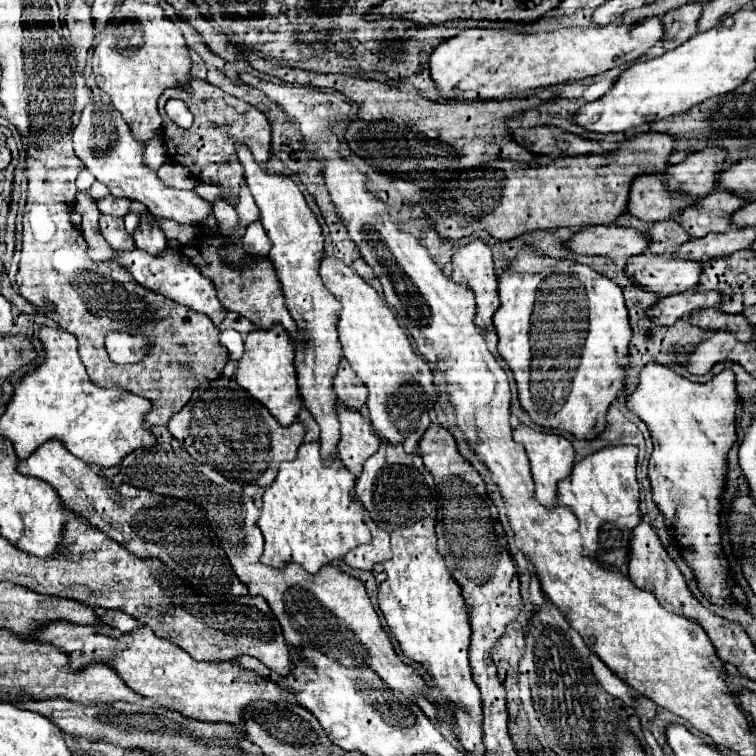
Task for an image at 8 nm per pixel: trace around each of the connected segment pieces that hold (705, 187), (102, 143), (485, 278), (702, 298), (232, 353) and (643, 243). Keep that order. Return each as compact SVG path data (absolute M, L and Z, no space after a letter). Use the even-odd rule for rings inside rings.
M709 144L705 150L689 154L681 164L673 164L665 172L665 182L669 190L687 192L693 198L703 198L711 190L717 188L717 168L727 158L727 152L717 146Z
M107 94L87 104L81 110L79 124L73 130L73 148L81 158L85 168L117 198L129 198L143 202L153 216L169 218L179 224L201 224L205 218L213 214L213 204L197 196L193 190L175 190L165 186L155 172L145 168L143 164L143 148L137 140L133 140L131 128L125 124L121 112L113 108ZM105 106L105 108L103 108Z
M481 238L471 240L455 252L451 264L453 280L467 282L467 286L475 292L475 324L479 328L493 328L493 314L499 308L499 296L489 244Z
M689 290L685 294L673 294L669 298L661 298L653 308L649 308L647 314L649 314L649 318L653 318L655 324L671 326L681 316L689 316L691 312L701 310L701 308L717 306L717 300L721 300L721 296L717 296L717 292Z
M227 330L227 338L219 338L221 344L228 350L229 358L238 362L244 352L243 336L239 332Z
M589 226L577 232L567 244L577 254L601 254L627 260L649 248L649 236L631 226Z

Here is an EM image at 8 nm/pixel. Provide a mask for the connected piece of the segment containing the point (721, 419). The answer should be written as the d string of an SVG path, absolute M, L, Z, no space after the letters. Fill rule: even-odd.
M649 362L639 370L639 384L633 394L627 396L627 408L635 412L649 428L653 438L653 454L649 458L649 480L653 488L653 500L665 516L665 524L673 528L677 540L689 552L683 552L683 558L695 572L701 592L711 598L715 604L725 604L731 596L729 590L729 568L719 556L719 498L725 484L727 452L737 440L735 434L735 410L737 410L737 392L735 392L735 374L725 368L711 382L691 382L685 376L679 376L673 368L659 362Z

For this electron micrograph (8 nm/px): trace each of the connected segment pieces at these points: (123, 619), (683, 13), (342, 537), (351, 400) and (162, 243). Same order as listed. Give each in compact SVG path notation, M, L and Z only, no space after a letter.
M95 608L95 614L97 614L105 624L109 624L111 628L117 628L117 630L121 630L121 632L129 632L129 630L133 630L133 628L139 626L139 622L137 622L133 616L121 612L121 610Z
M687 2L685 6L675 8L661 18L665 24L663 44L667 50L673 50L675 46L683 44L685 40L689 40L699 32L697 22L699 22L701 10L703 10L701 2Z
M319 442L301 444L297 458L293 462L283 462L279 466L275 482L265 488L261 518L257 522L265 536L265 552L261 556L261 562L273 568L281 568L281 564L285 562L297 562L307 572L315 574L321 566L343 558L355 546L369 544L371 532L365 524L365 508L351 494L351 490L355 488L355 480L357 476L353 476L353 472L349 472L339 458L329 460L329 464L325 462L319 452Z
M341 358L337 374L333 378L333 388L341 404L359 410L367 400L367 388L359 382L359 376L349 368L349 362Z
M149 214L141 216L141 224L135 230L133 238L135 238L135 246L143 252L149 252L151 256L159 256L167 248L167 238L159 230L155 218Z

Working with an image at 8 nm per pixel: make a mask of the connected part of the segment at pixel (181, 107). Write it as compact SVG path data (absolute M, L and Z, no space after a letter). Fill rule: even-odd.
M171 98L167 104L165 104L165 112L167 116L181 128L189 128L193 124L193 114L189 112L189 108L185 106L183 100L175 100Z

